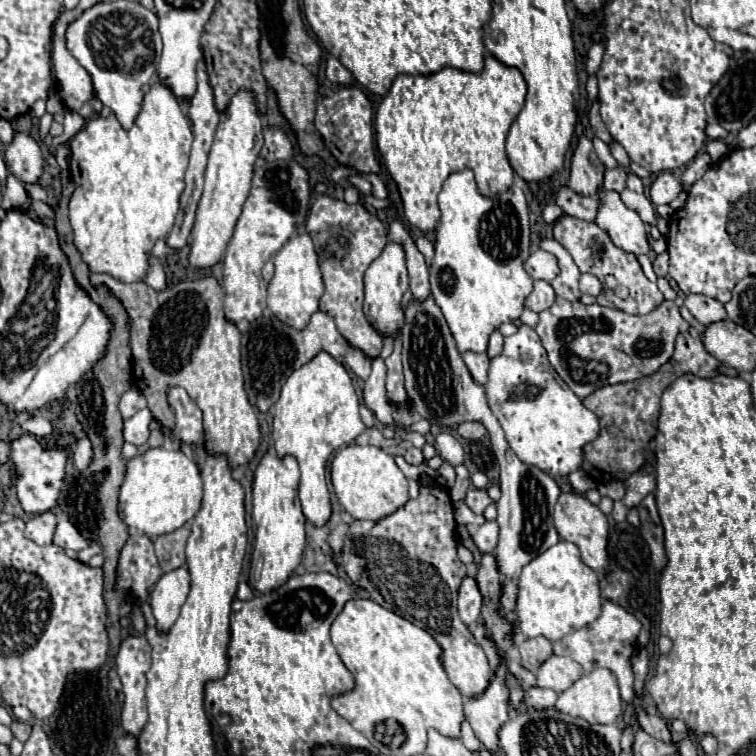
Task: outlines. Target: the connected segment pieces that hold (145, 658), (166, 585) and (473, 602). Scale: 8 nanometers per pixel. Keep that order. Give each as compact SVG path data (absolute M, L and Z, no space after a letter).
M129 636L121 642L119 654L115 658L117 674L123 682L123 710L121 722L123 730L139 738L141 728L145 728L147 720L147 704L145 704L145 674L151 668L151 646L145 636Z
M185 566L165 572L155 584L151 592L151 606L153 606L153 616L157 618L157 628L161 632L167 632L177 620L179 610L187 600L189 584L191 576Z
M467 576L459 588L459 618L465 626L471 626L479 620L481 612L481 592L475 578Z

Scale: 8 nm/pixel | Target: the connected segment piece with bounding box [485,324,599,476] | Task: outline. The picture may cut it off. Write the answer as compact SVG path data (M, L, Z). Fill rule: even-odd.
M521 324L517 334L507 336L503 352L491 360L485 394L511 450L523 462L551 476L569 476L579 470L581 448L599 436L597 416L587 410L571 388L553 372L537 332L527 324Z

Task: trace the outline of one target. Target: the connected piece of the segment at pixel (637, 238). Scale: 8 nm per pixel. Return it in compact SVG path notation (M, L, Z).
M599 188L597 196L599 196L599 212L595 224L611 236L615 246L633 254L647 254L649 242L645 224L639 218L639 214L629 210L623 204L619 192L615 190Z

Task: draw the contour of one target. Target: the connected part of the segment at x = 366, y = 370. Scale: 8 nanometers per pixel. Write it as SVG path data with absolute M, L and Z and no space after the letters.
M349 348L347 354L343 356L345 364L363 380L367 380L367 376L371 374L371 360L357 348Z

